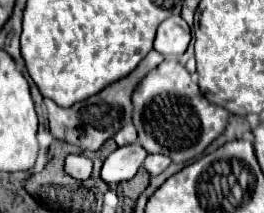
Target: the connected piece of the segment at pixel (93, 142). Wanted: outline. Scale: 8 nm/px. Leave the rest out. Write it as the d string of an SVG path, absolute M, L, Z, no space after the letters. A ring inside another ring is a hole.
M149 51L145 55L145 59L135 67L133 73L129 73L127 77L107 85L103 91L91 95L89 99L85 101L79 101L71 107L59 107L55 105L51 99L43 99L45 101L45 107L47 107L47 115L49 115L49 129L53 133L53 137L57 139L63 139L67 143L73 143L77 145L79 149L83 151L97 151L103 141L107 141L109 137L113 137L123 125L131 123L131 93L137 85L139 79L143 79L155 65L159 65L165 57L157 51Z

